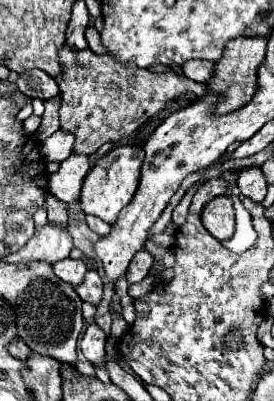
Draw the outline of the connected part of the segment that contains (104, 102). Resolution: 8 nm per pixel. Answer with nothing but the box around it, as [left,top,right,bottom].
[56,46,208,156]

